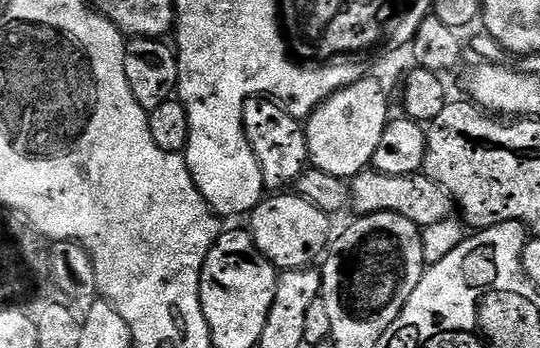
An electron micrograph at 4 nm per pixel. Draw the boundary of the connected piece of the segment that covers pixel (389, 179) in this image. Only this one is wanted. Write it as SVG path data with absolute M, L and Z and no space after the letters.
M366 170L354 176L351 181L351 208L358 217L373 215L376 212L394 212L409 219L422 229L435 226L435 222L450 219L455 205L453 198L443 186L439 186L430 176L392 176L376 170Z

